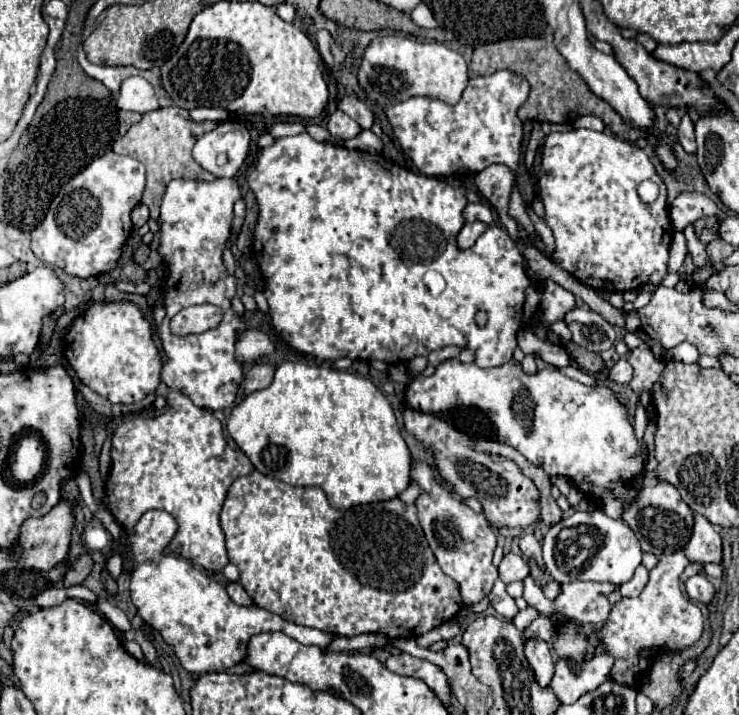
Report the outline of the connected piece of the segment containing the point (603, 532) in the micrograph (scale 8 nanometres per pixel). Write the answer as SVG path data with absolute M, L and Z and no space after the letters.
M601 509L577 511L553 525L543 537L543 561L557 583L607 581L621 585L629 581L641 563L641 547L635 533L621 521L607 517Z

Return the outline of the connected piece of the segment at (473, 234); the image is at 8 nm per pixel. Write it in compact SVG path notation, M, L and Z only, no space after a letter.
M465 223L465 227L459 231L459 235L457 235L457 245L459 245L459 249L469 249L469 247L473 247L473 243L477 241L477 237L483 233L487 229L487 225L485 223Z

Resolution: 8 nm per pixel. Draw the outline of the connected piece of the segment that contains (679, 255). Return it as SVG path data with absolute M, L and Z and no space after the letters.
M682 232L673 234L673 245L671 245L671 257L669 257L669 273L677 273L683 265L683 259L687 255L687 241Z

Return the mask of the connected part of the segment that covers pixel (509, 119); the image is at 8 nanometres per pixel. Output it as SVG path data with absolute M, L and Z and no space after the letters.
M501 69L493 75L471 77L457 105L447 105L433 97L409 97L397 105L387 105L385 115L401 143L401 149L423 175L467 175L479 173L495 163L515 171L523 139L523 125L517 111L527 97L529 83L525 77L509 69Z

